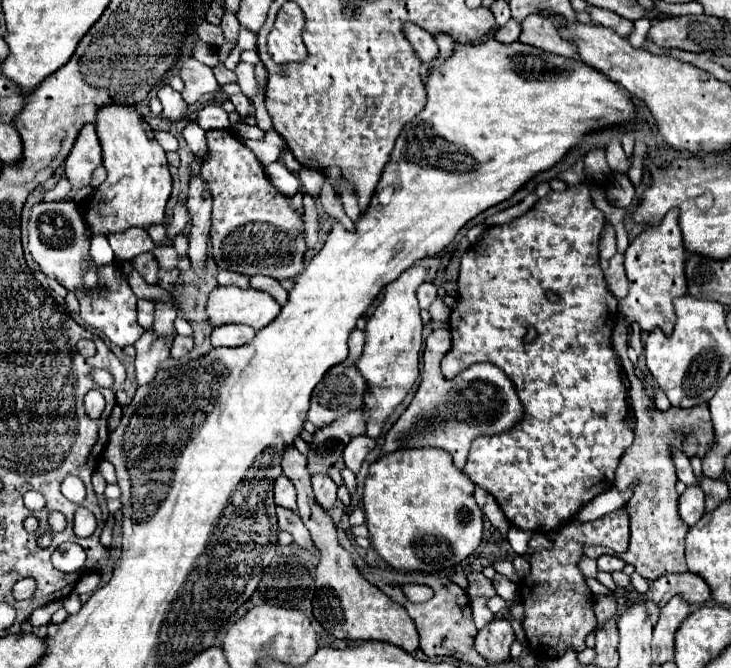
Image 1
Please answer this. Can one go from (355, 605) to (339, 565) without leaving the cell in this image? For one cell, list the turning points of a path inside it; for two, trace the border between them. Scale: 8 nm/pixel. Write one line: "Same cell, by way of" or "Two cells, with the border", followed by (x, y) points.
Same cell, by way of (349, 585)

